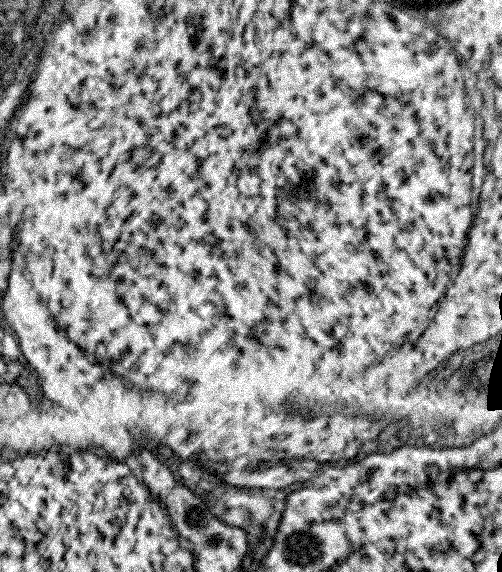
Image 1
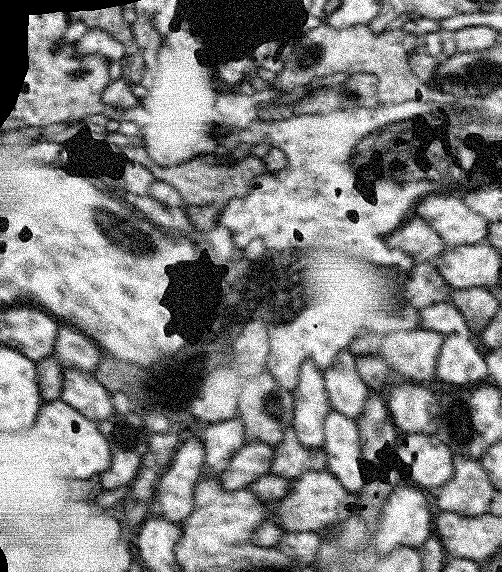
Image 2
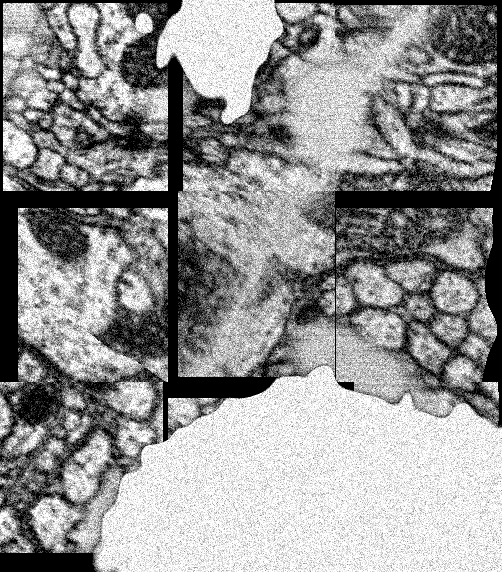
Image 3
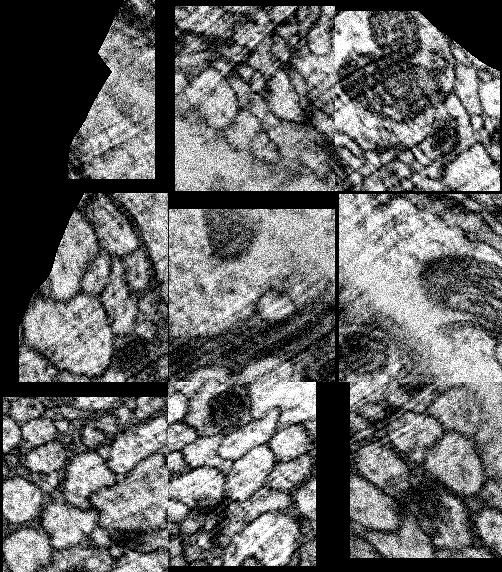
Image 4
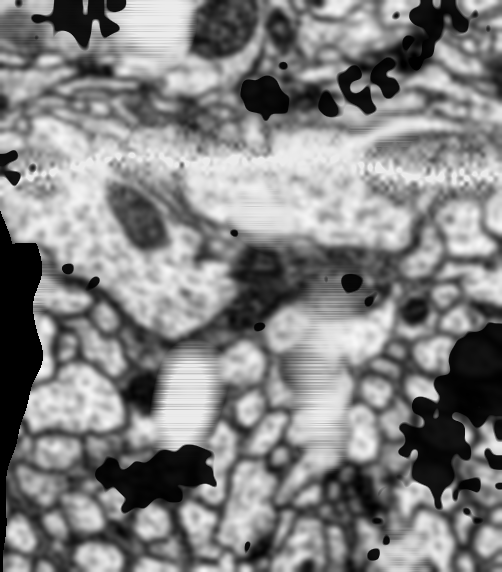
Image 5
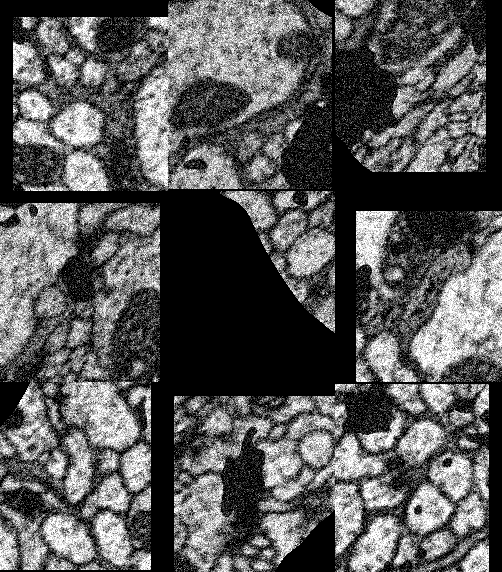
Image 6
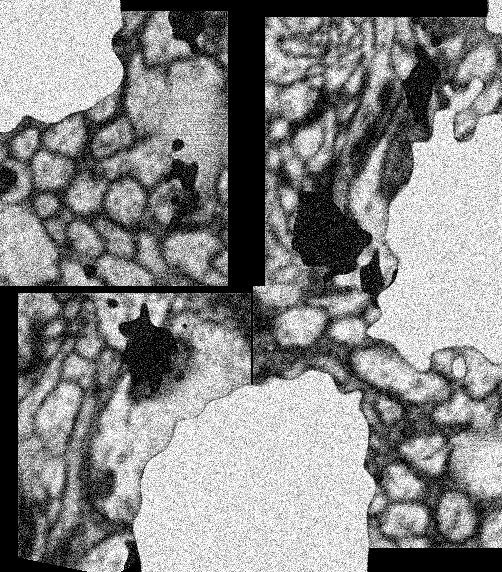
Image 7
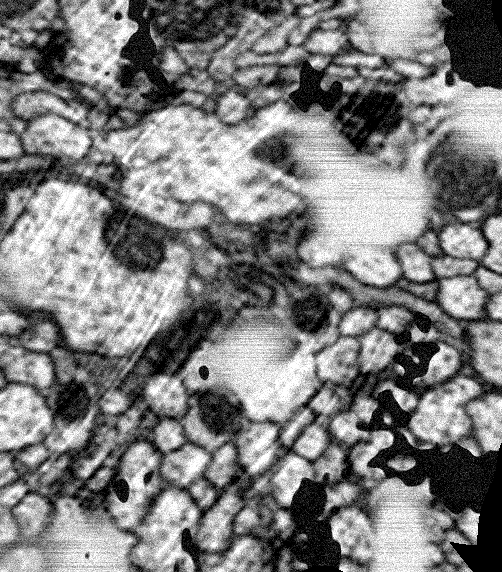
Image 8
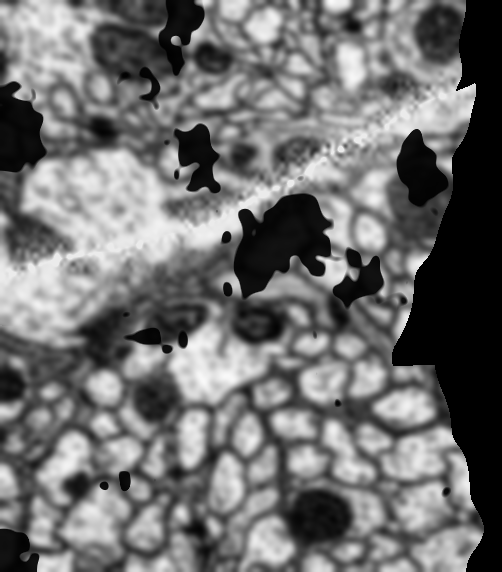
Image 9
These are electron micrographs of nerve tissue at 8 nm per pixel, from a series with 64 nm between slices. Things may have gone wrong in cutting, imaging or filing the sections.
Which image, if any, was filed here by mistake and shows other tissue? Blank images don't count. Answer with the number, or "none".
1

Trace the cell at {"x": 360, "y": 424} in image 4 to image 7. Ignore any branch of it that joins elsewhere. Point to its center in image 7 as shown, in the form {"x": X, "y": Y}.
{"x": 55, "y": 225}

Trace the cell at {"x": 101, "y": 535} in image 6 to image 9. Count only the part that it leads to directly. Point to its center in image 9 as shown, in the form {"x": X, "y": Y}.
{"x": 191, "y": 432}

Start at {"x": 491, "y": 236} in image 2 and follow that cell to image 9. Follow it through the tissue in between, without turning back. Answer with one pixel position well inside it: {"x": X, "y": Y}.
{"x": 394, "y": 259}

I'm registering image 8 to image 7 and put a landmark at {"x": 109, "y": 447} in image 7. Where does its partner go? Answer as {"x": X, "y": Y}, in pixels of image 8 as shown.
{"x": 52, "y": 194}

